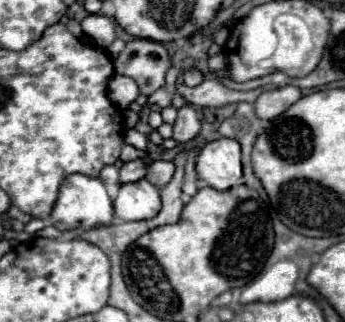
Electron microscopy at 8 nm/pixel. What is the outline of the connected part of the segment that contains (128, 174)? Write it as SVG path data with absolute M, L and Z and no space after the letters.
M136 158L132 162L126 162L120 168L120 184L142 180L146 176L146 168L148 168L148 162L144 162L142 158Z

